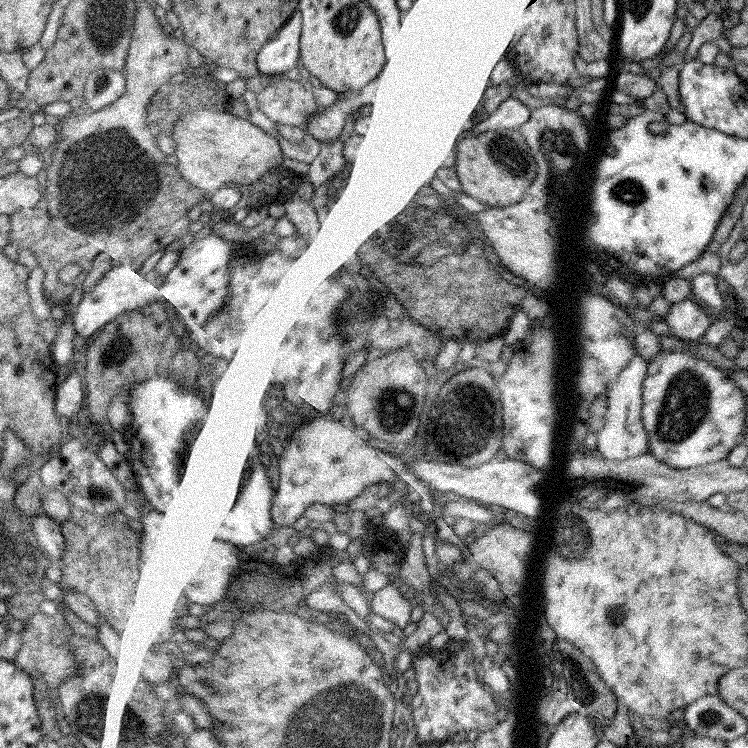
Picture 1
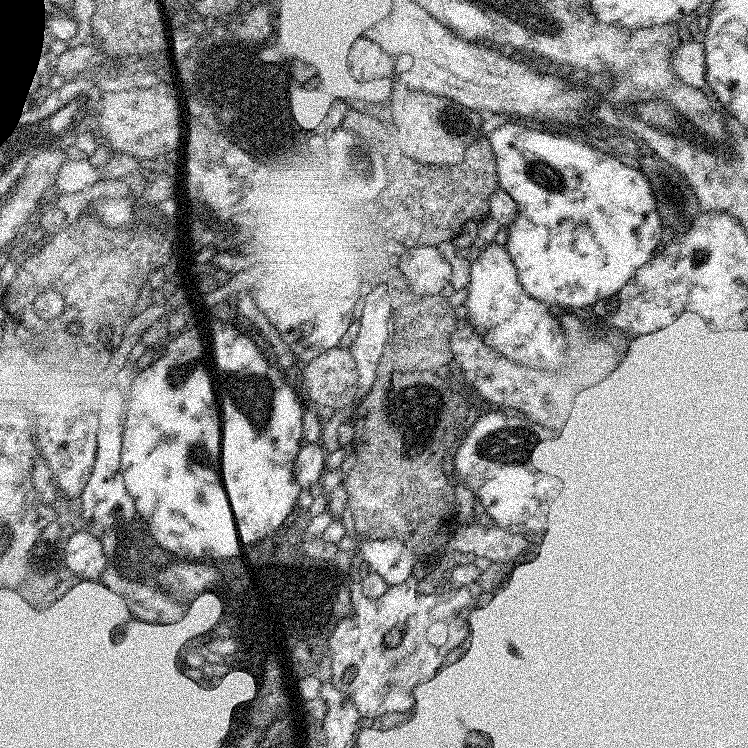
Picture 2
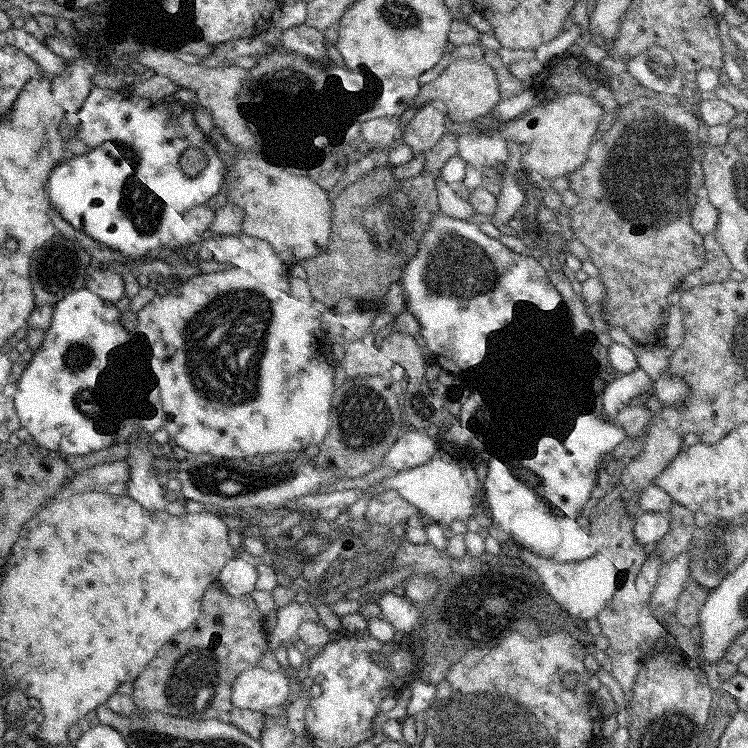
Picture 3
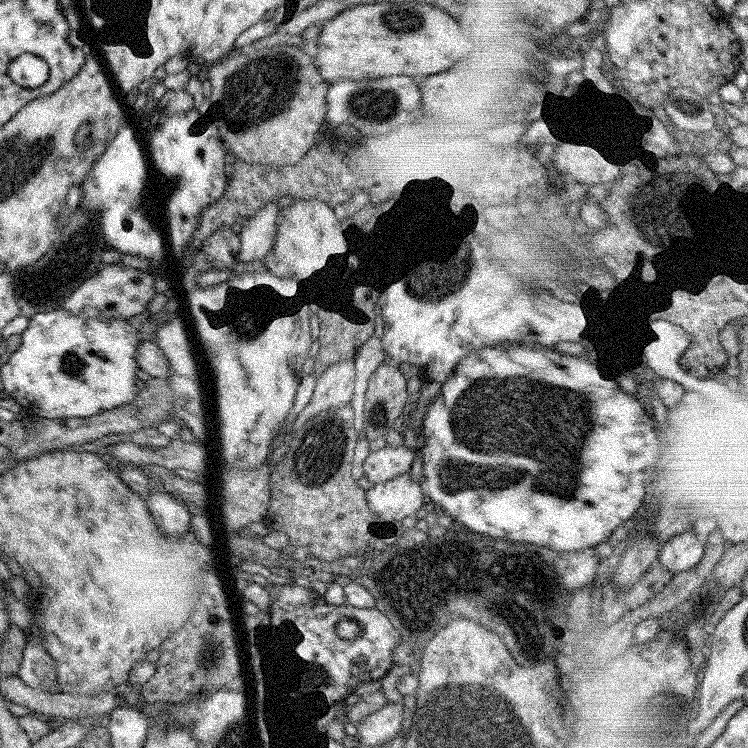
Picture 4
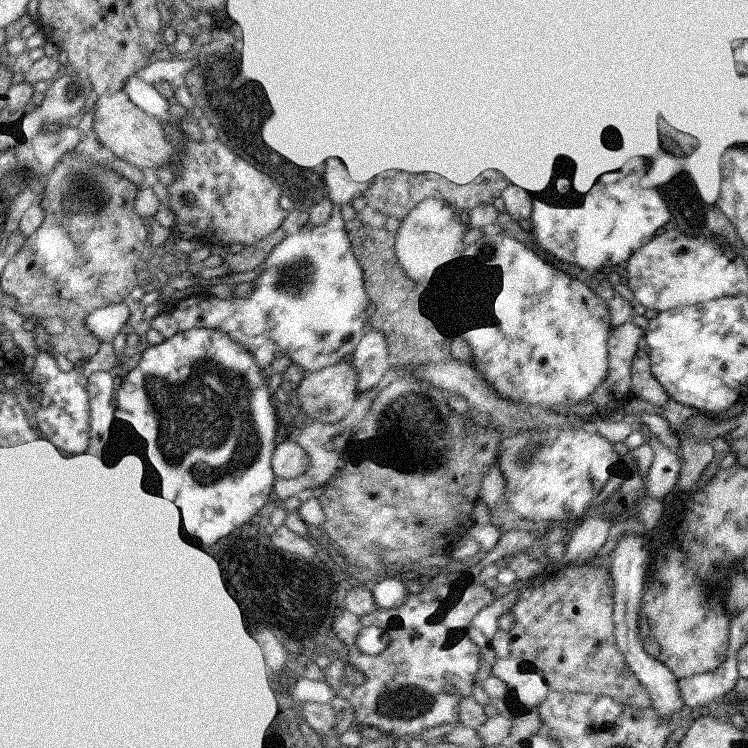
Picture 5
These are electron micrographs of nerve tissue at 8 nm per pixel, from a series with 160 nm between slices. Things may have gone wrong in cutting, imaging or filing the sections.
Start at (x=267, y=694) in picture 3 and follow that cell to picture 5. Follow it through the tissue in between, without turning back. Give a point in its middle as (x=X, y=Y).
(x=526, y=684)

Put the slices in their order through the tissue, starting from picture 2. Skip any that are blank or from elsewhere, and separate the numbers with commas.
2, 5, 4, 3, 1

